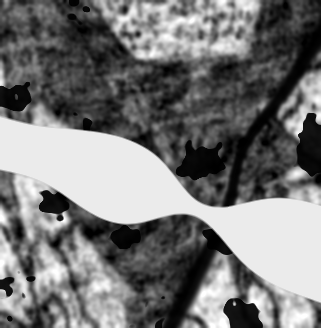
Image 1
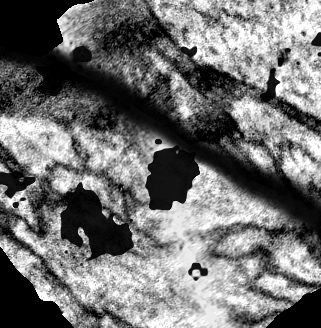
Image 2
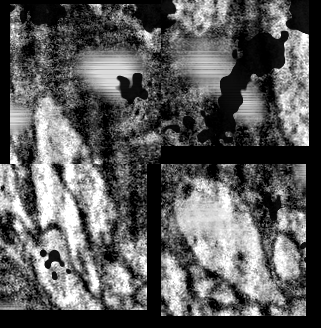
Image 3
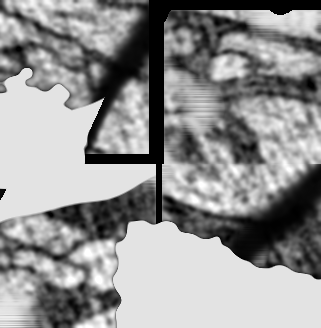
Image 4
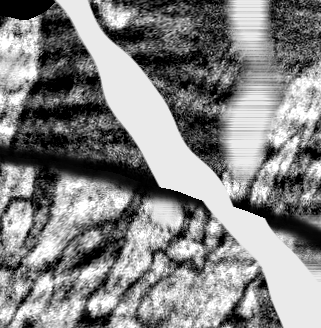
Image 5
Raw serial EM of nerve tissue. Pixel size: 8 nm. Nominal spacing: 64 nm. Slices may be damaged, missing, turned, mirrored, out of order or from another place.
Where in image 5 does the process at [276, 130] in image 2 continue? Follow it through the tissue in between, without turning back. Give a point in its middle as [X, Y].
[16, 180]

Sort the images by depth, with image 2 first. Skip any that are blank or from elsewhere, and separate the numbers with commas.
2, 4, 5, 3, 1

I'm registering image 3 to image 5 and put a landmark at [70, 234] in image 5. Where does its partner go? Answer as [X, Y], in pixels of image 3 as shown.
[238, 264]

